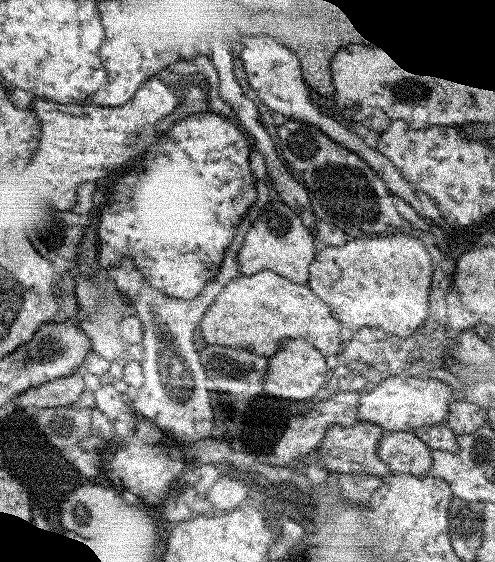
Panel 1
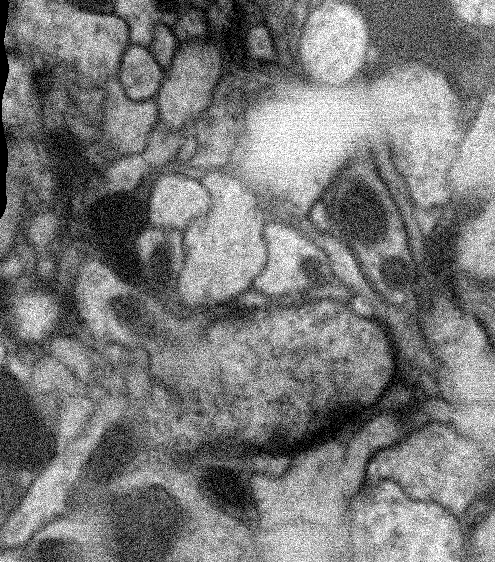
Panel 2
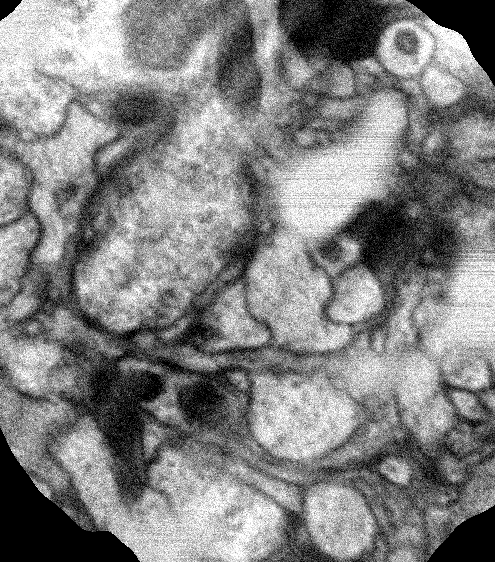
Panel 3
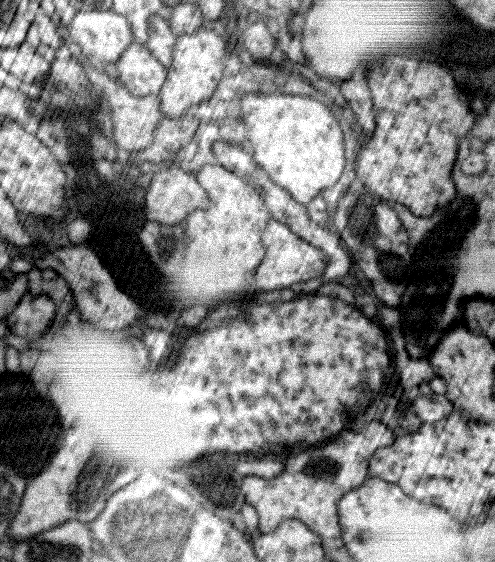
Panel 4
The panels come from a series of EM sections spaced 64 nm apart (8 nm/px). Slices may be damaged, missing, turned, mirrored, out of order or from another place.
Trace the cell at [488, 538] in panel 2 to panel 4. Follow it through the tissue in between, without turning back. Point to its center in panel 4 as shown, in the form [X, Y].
[481, 542]

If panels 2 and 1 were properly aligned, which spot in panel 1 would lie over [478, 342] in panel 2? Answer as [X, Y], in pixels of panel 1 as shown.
[267, 43]

